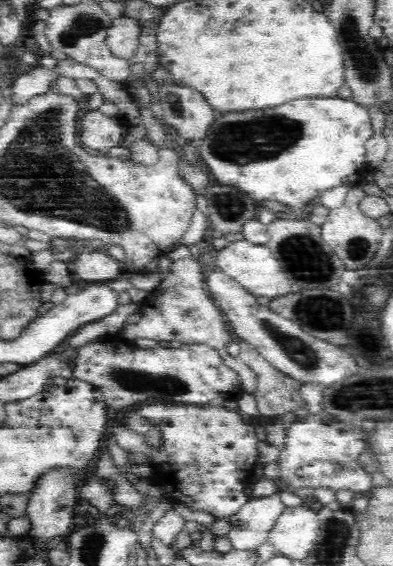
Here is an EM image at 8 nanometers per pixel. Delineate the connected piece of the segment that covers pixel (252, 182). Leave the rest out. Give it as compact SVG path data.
M304 97L279 106L216 112L204 140L200 142L202 151L198 155L206 163L206 170L210 170L209 176L214 178L214 184L218 182L237 187L256 202L277 200L298 210L319 198L326 190L360 185L369 157L366 142L373 136L369 110L351 98Z

